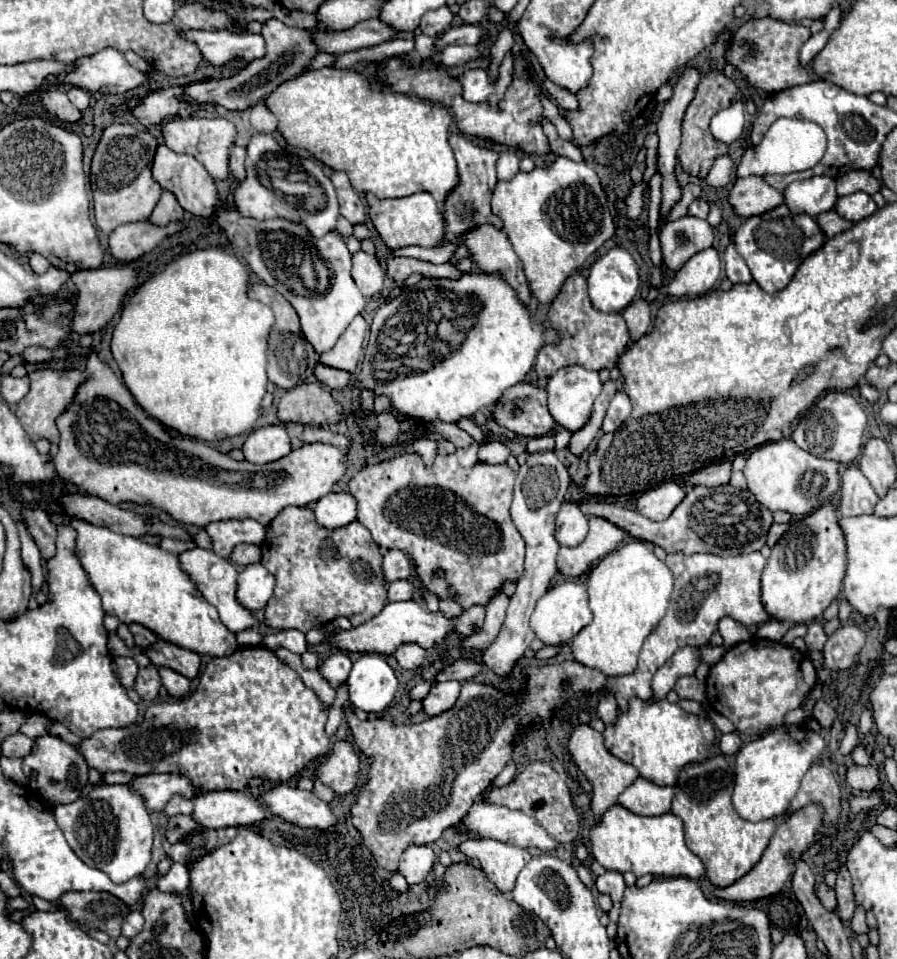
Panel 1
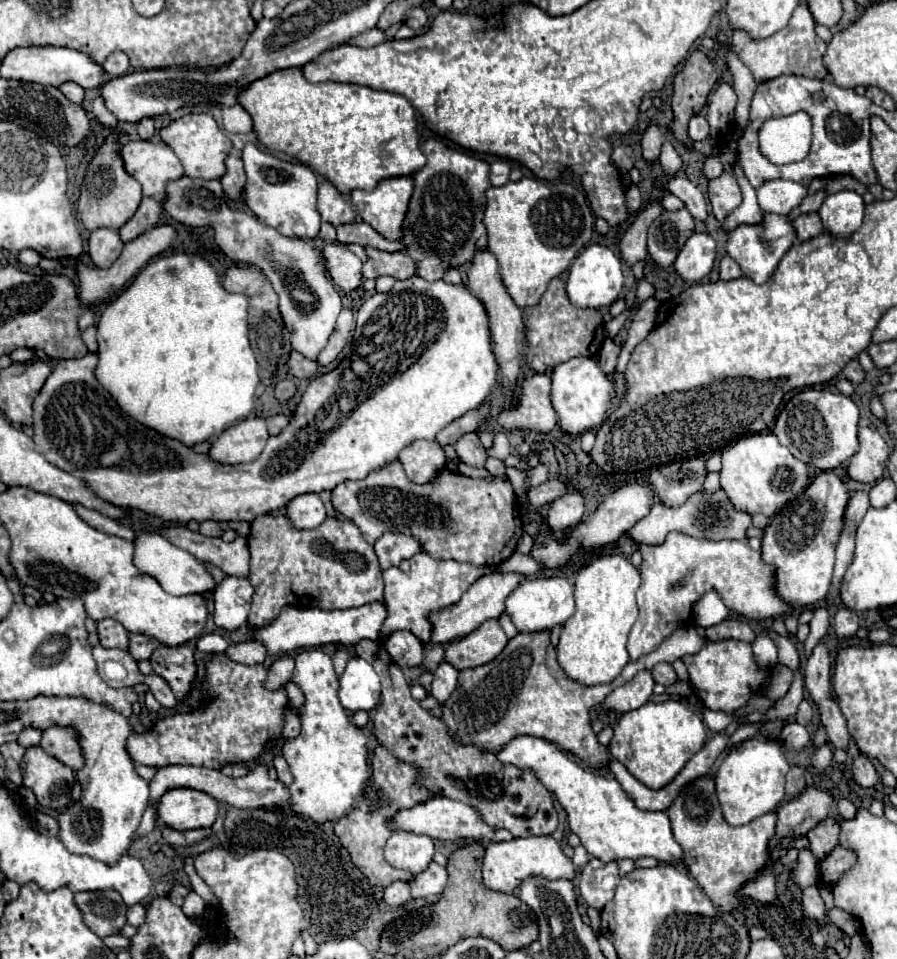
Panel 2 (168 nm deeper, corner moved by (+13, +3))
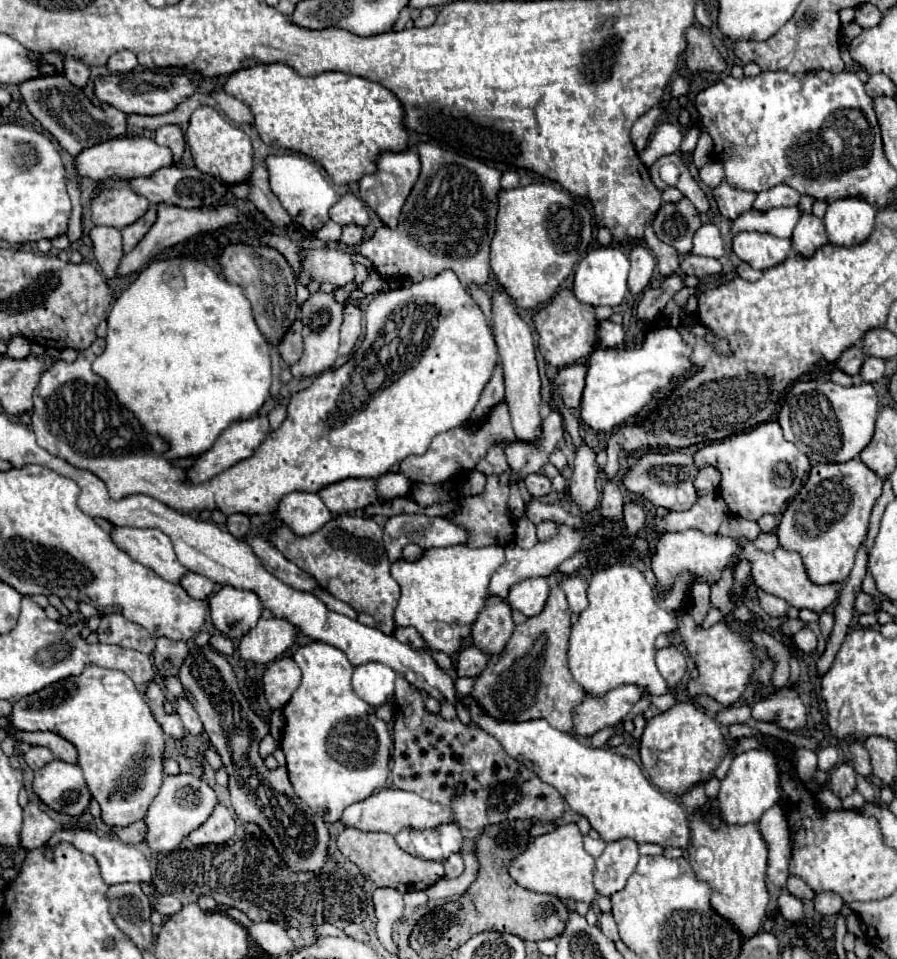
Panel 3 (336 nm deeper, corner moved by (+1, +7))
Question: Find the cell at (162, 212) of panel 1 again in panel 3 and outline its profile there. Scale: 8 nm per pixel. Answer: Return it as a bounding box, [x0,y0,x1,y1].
[122,205,156,253]

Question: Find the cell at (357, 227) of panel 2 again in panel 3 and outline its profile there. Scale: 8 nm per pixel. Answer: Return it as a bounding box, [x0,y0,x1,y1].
[340,225,364,247]

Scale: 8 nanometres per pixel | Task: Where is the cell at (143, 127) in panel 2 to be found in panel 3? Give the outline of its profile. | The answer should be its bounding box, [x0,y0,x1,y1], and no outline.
[156,125,186,163]

